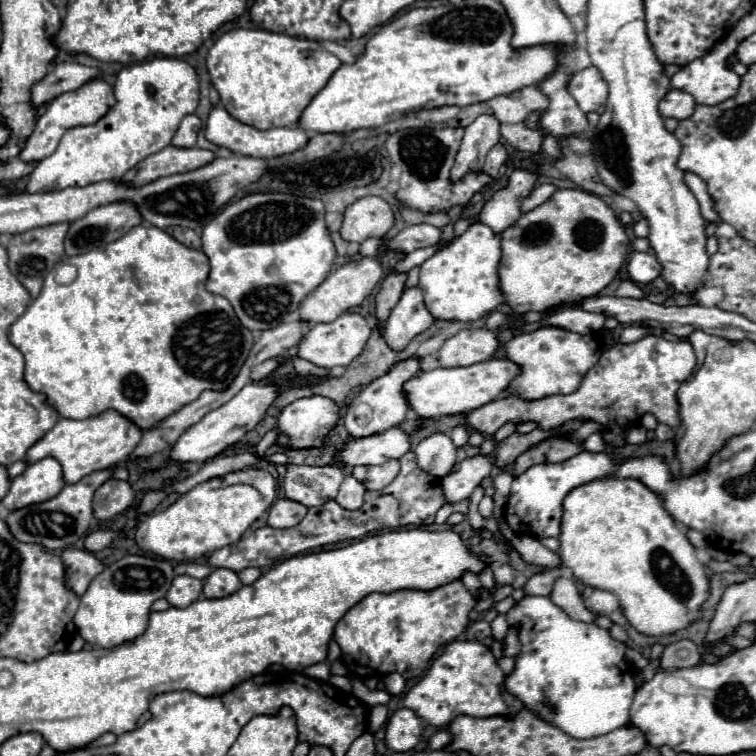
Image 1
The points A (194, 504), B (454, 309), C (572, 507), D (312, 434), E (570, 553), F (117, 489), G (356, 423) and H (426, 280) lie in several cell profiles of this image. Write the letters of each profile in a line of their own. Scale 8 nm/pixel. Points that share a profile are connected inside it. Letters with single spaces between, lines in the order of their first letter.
A
B H
C E
D
F
G

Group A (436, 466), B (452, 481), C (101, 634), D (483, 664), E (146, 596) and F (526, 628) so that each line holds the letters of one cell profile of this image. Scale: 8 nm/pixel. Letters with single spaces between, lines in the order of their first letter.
A
B
C E
D
F

